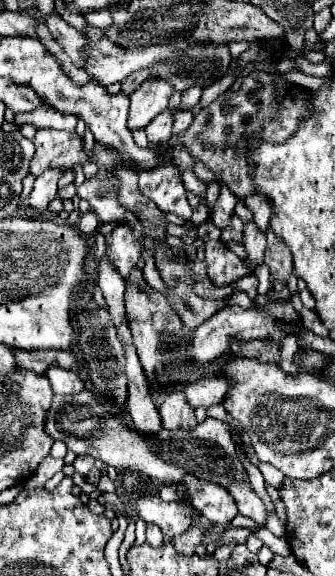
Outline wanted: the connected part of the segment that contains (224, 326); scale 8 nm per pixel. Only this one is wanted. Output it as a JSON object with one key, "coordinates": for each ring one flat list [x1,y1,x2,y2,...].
{"coordinates":[[225,307,221,311,217,311,211,319,203,321,197,331,195,331,195,341,191,345,191,351,193,351,193,367,195,369,201,369,205,363,211,363,213,359,221,357,223,353,229,351,229,337,237,337,237,339,261,339,265,335,271,335,273,341,279,341,283,337,283,329,275,327,273,325,275,321,259,311,253,311,253,309,241,309,241,307]]}

